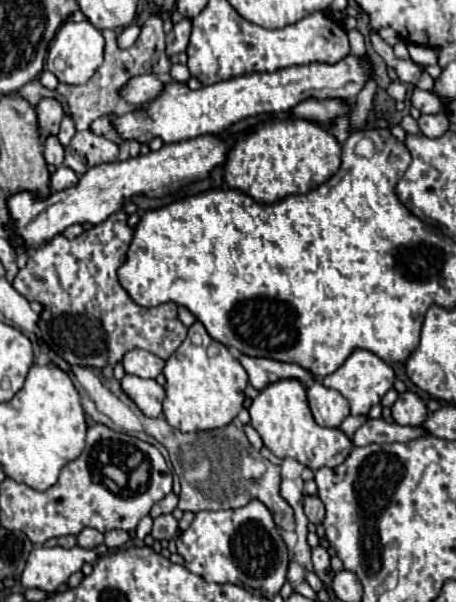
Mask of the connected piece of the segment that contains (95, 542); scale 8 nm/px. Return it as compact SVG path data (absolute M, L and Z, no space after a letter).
M86 528L86 530L82 530L82 534L78 534L78 546L80 548L92 550L92 548L96 548L100 544L104 544L104 534L94 530L94 528Z

